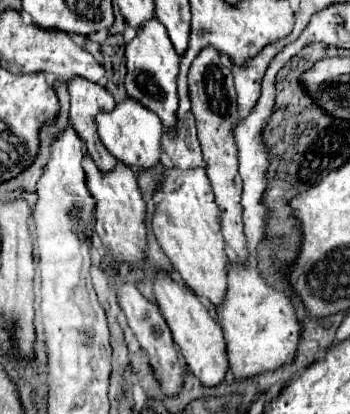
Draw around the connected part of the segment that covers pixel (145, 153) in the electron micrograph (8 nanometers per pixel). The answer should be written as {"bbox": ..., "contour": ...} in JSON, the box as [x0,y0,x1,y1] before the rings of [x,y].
{"bbox":[96,97,162,169],"contour":[[[126,97],[122,103],[118,103],[112,111],[100,111],[96,117],[98,123],[98,135],[106,149],[120,159],[122,163],[130,165],[132,169],[138,167],[152,167],[160,161],[160,137],[162,137],[162,121],[156,117],[156,113],[144,109],[140,101],[134,101],[132,97]]]}

